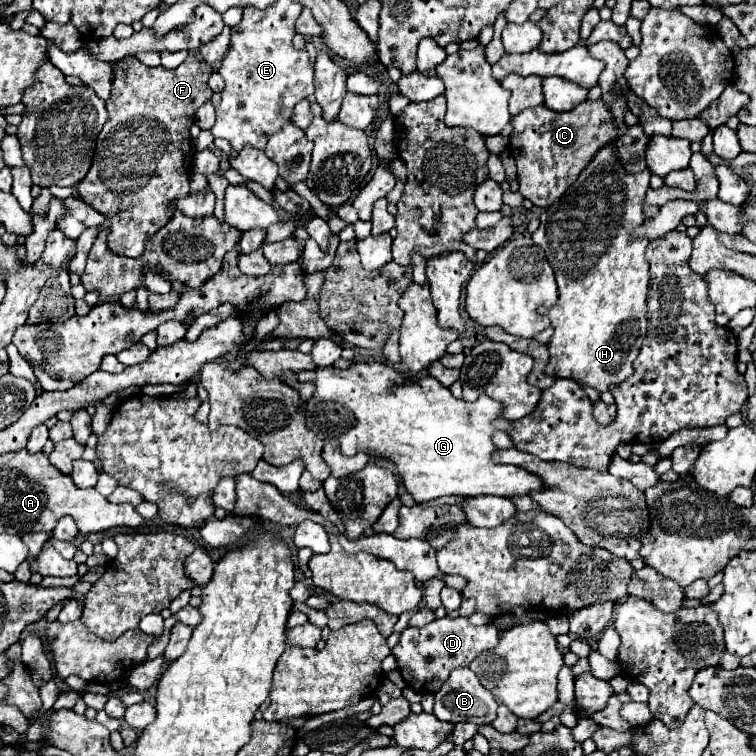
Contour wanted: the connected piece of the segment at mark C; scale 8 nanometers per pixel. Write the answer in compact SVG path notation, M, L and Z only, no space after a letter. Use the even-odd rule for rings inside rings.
M585 100L569 112L553 112L545 106L527 108L525 112L513 116L511 124L513 134L509 150L517 164L519 192L541 208L559 200L569 184L573 184L579 172L589 164L593 154L617 136L615 120L601 100Z

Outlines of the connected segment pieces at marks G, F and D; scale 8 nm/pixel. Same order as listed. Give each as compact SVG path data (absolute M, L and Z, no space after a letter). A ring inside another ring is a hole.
M357 362L347 370L339 370L335 366L303 370L297 376L299 382L309 380L315 384L315 394L305 404L307 426L315 430L323 440L339 440L341 452L345 456L353 456L355 452L369 452L371 456L391 458L399 468L399 476L403 478L407 492L421 506L447 494L489 494L501 498L517 498L545 488L543 480L533 472L517 468L513 464L495 462L497 446L493 444L493 422L503 414L505 406L489 396L479 396L475 402L453 398L451 390L433 380L433 376L417 378L409 384L395 384L393 380L399 376L399 372L379 362Z
M189 54L185 62L175 70L167 70L163 66L149 68L133 56L125 58L115 72L117 74L113 80L113 92L107 102L109 120L97 136L93 164L77 190L83 202L97 208L97 212L105 216L111 216L107 246L119 256L139 258L145 252L145 242L169 222L169 204L189 194L189 174L195 158L189 128L195 122L197 108L213 94L207 86L211 68L195 54Z
M441 618L433 620L423 628L405 628L401 632L399 644L393 648L393 656L397 658L399 672L407 686L417 692L437 692L443 682L449 678L449 672L457 666L469 666L483 650L497 646L499 632L493 624L471 626L467 618Z

